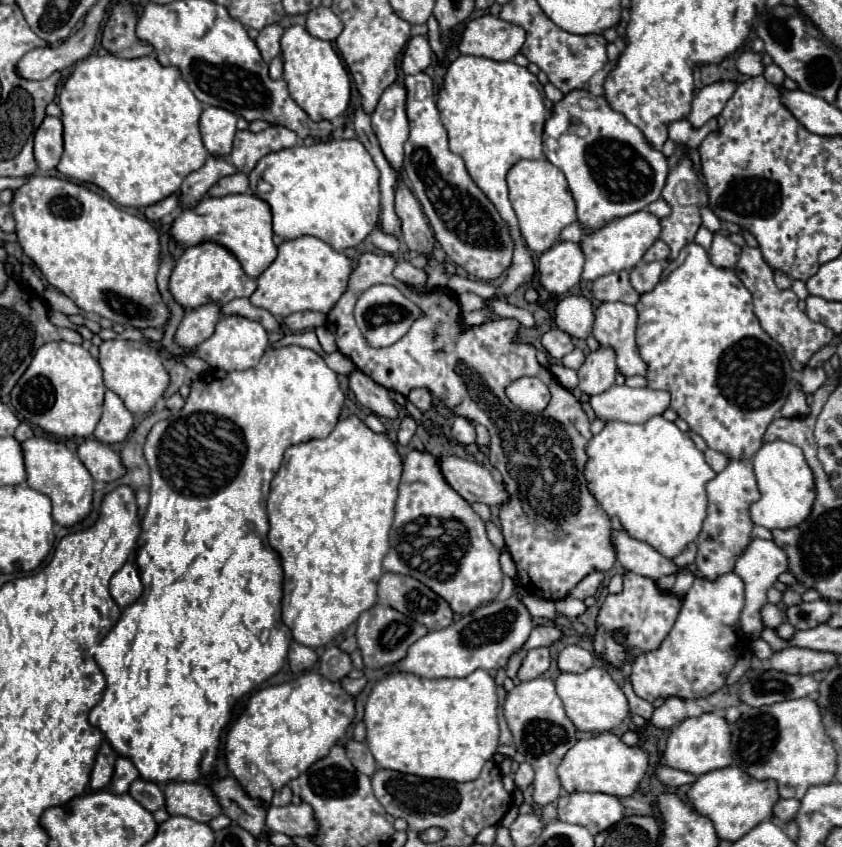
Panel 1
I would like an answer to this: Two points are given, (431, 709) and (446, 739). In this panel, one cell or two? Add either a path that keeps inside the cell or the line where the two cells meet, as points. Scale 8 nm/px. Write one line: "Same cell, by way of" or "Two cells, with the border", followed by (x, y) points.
Same cell, by way of (438, 724)

